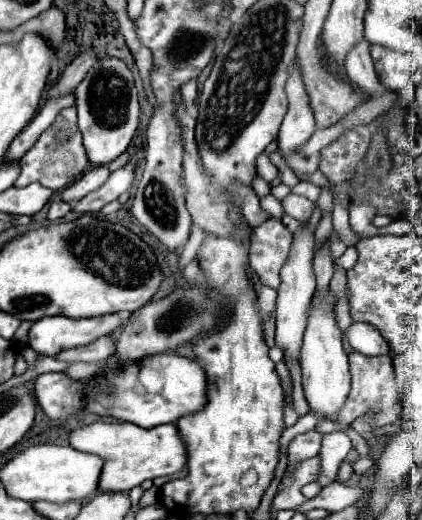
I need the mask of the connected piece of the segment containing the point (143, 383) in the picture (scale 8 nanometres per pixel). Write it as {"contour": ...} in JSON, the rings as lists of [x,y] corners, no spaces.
{"contour":[[[158,354],[144,358],[142,362],[128,364],[124,372],[114,376],[98,376],[92,384],[70,380],[66,374],[40,374],[34,380],[34,394],[52,420],[64,420],[70,414],[86,408],[100,416],[112,416],[122,422],[132,422],[142,428],[154,428],[160,424],[176,422],[182,416],[202,410],[208,402],[208,382],[204,368],[190,358],[170,354]]]}

